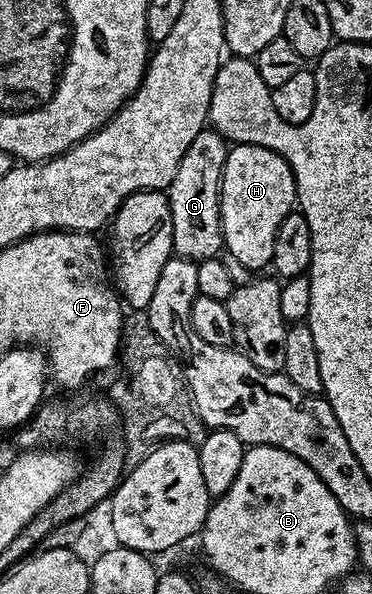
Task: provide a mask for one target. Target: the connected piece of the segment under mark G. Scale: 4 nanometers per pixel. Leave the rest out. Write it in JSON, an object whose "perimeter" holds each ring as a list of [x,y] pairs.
{"perimeter":[[[204,128],[192,140],[188,152],[180,160],[176,168],[176,176],[168,187],[168,197],[172,220],[173,253],[179,258],[188,258],[192,262],[203,262],[209,258],[217,258],[223,253],[222,237],[222,169],[226,163],[228,142],[223,135],[213,128]]]}

